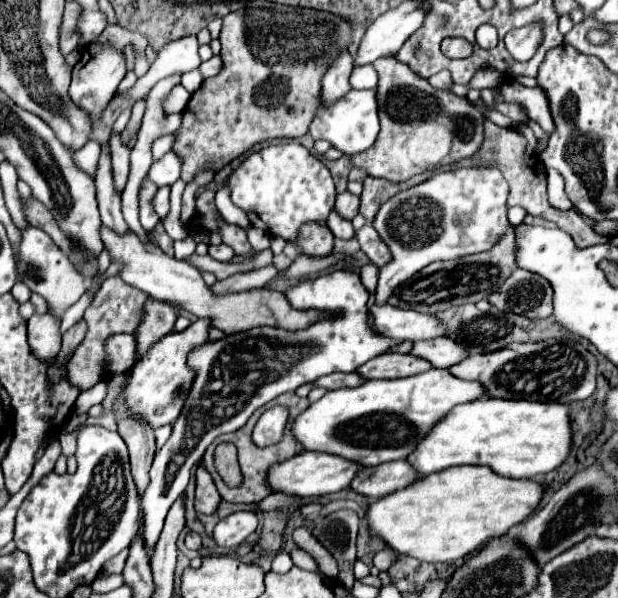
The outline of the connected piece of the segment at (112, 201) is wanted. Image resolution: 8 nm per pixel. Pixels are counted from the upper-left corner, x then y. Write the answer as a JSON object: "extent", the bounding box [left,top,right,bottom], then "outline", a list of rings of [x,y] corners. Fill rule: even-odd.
{"extent":[95,143,131,235],"outline":[[[107,143],[101,147],[101,159],[99,159],[97,175],[95,175],[95,185],[97,185],[97,201],[99,201],[99,213],[101,213],[103,225],[119,235],[127,235],[131,229],[121,215],[119,193],[113,189],[111,155],[109,155]]]}

